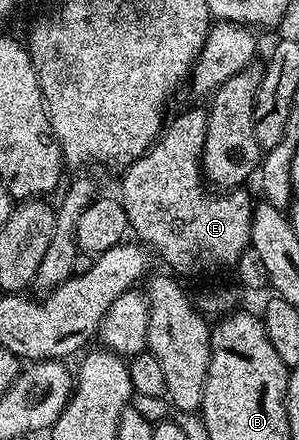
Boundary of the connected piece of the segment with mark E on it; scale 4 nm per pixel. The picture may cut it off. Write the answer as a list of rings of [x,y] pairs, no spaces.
[[[186,110],[173,118],[174,115],[146,154],[125,167],[120,201],[130,221],[133,237],[149,247],[157,257],[159,254],[175,270],[171,270],[175,275],[187,274],[190,278],[198,278],[201,274],[218,274],[229,266],[230,269],[237,267],[240,256],[249,247],[256,202],[250,199],[249,189],[246,188],[211,192],[204,185],[202,149],[206,135],[206,110]]]

